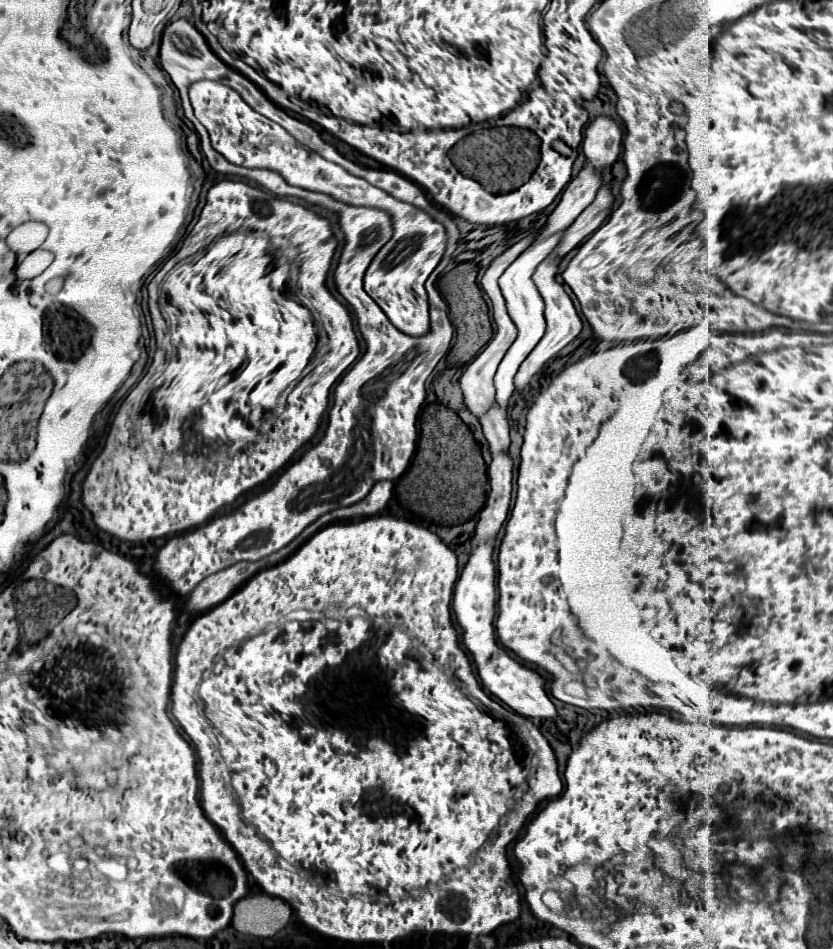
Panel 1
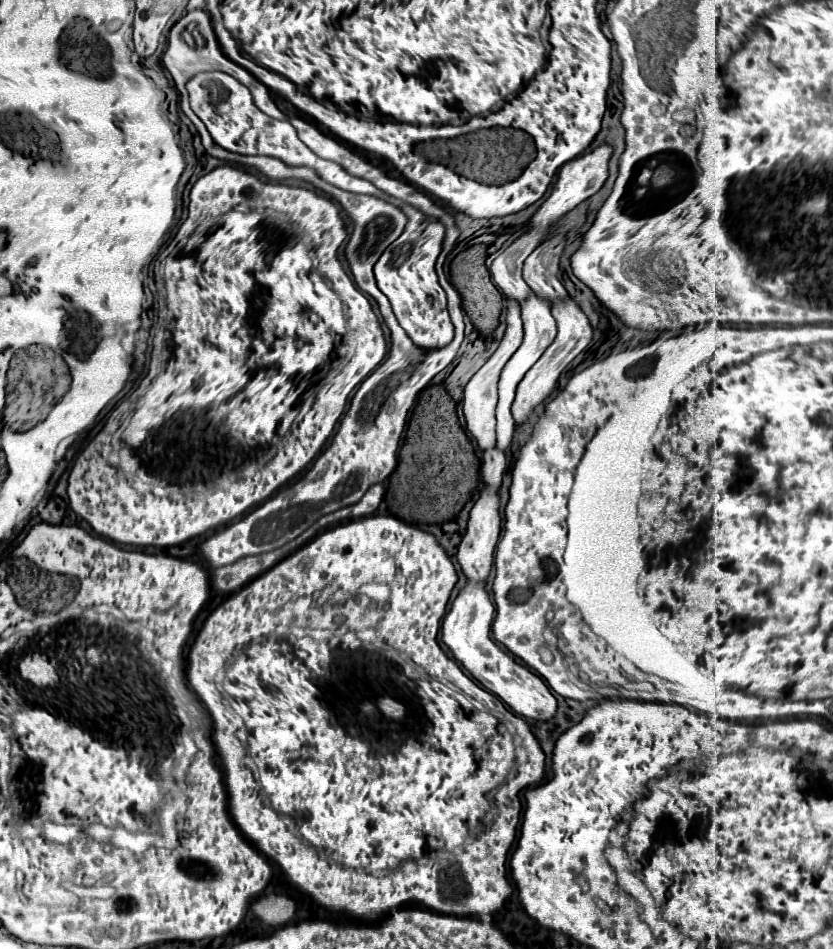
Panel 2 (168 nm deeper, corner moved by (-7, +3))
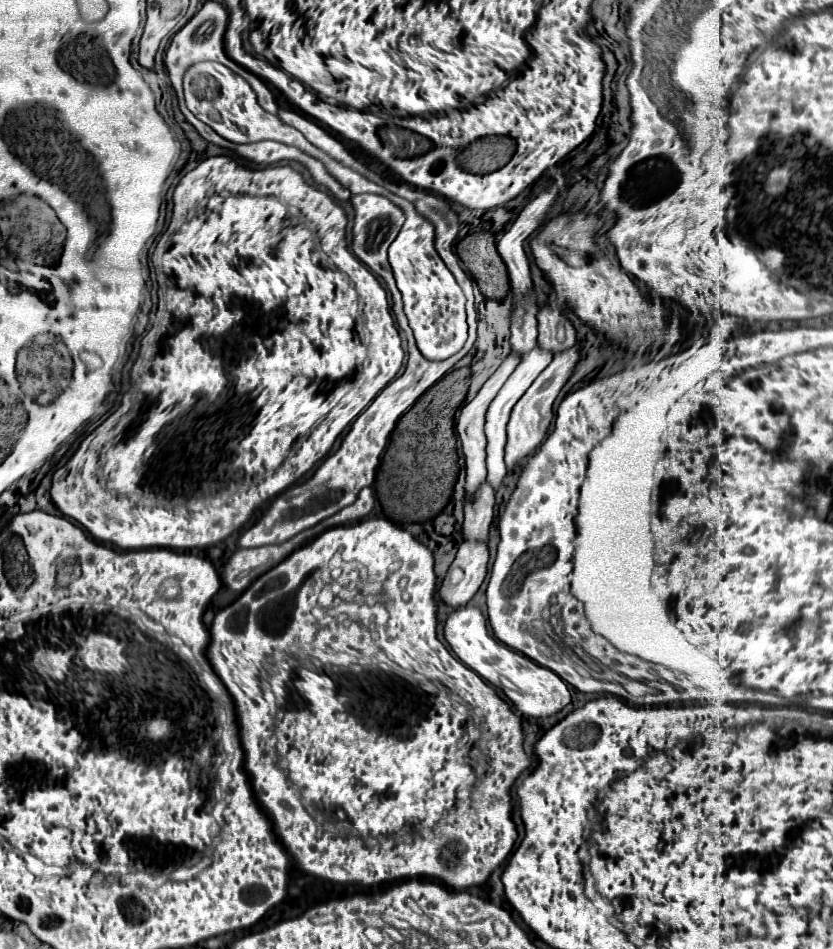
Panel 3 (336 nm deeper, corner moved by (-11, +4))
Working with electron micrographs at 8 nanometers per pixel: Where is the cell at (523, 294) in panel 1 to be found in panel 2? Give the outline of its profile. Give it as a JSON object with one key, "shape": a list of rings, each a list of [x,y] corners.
{"shape":[[[534,293],[530,295],[530,299],[526,299],[526,303],[522,303],[522,321],[524,321],[524,341],[518,347],[518,351],[510,357],[510,361],[506,363],[506,367],[502,369],[500,375],[500,383],[498,383],[498,405],[496,405],[496,447],[500,451],[504,451],[510,441],[512,441],[512,433],[514,433],[514,419],[510,415],[510,407],[514,401],[514,393],[518,383],[522,381],[522,377],[526,375],[526,371],[542,357],[542,353],[550,347],[550,343],[556,337],[556,321],[550,313],[550,305],[546,301],[540,301]]]}

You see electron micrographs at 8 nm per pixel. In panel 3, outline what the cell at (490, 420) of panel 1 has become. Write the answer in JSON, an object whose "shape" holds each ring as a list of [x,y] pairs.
{"shape":[[[482,482],[480,488],[474,492],[474,498],[466,502],[462,526],[464,538],[488,538],[488,528],[494,518],[494,494],[496,490],[488,482]]]}

